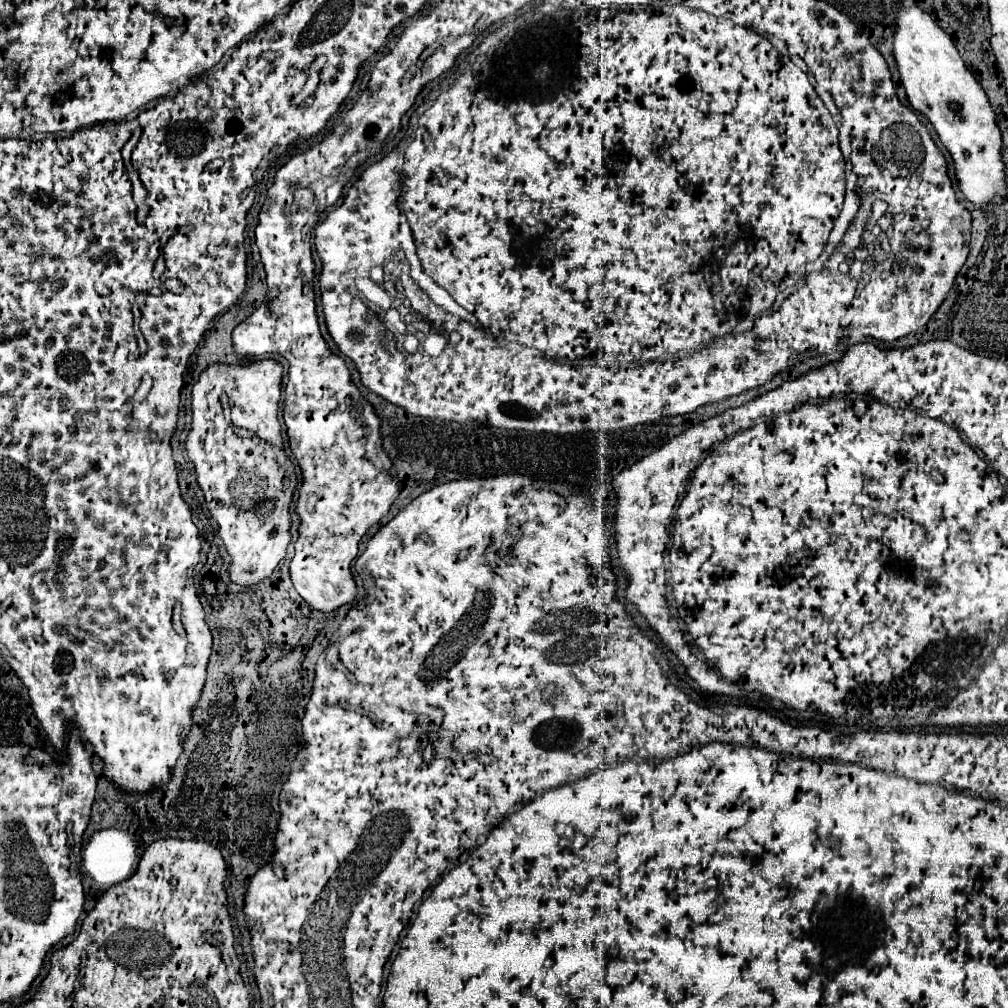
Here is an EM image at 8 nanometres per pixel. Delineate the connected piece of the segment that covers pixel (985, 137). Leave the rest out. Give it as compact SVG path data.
M897 2L895 4L895 30L893 30L893 56L897 62L901 84L911 102L911 108L921 112L935 126L941 142L951 152L959 188L973 202L973 206L987 208L987 204L999 200L1001 194L1005 194L1005 174L1003 174L1003 164L1001 164L1001 130L995 122L995 112L981 84L967 70L965 62L961 60L953 44L953 38L947 32L943 32L935 24L935 20L919 6L905 6Z

